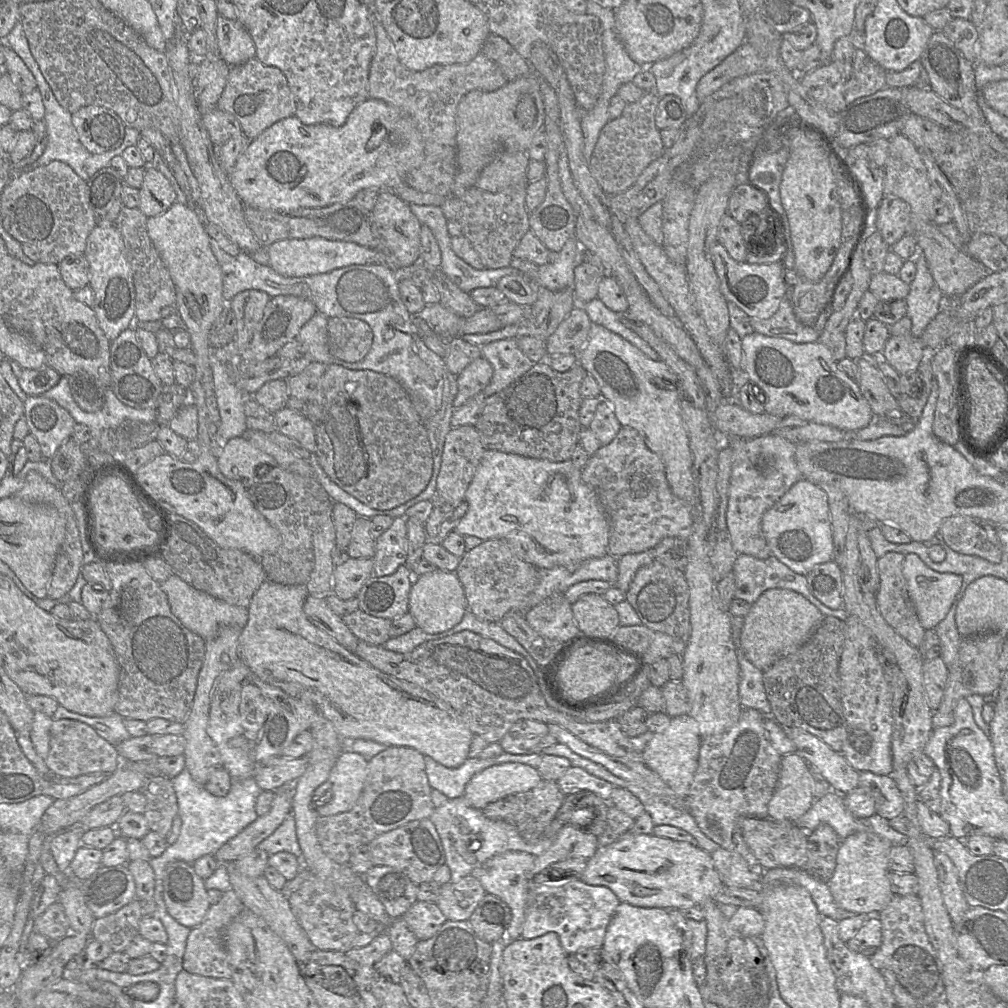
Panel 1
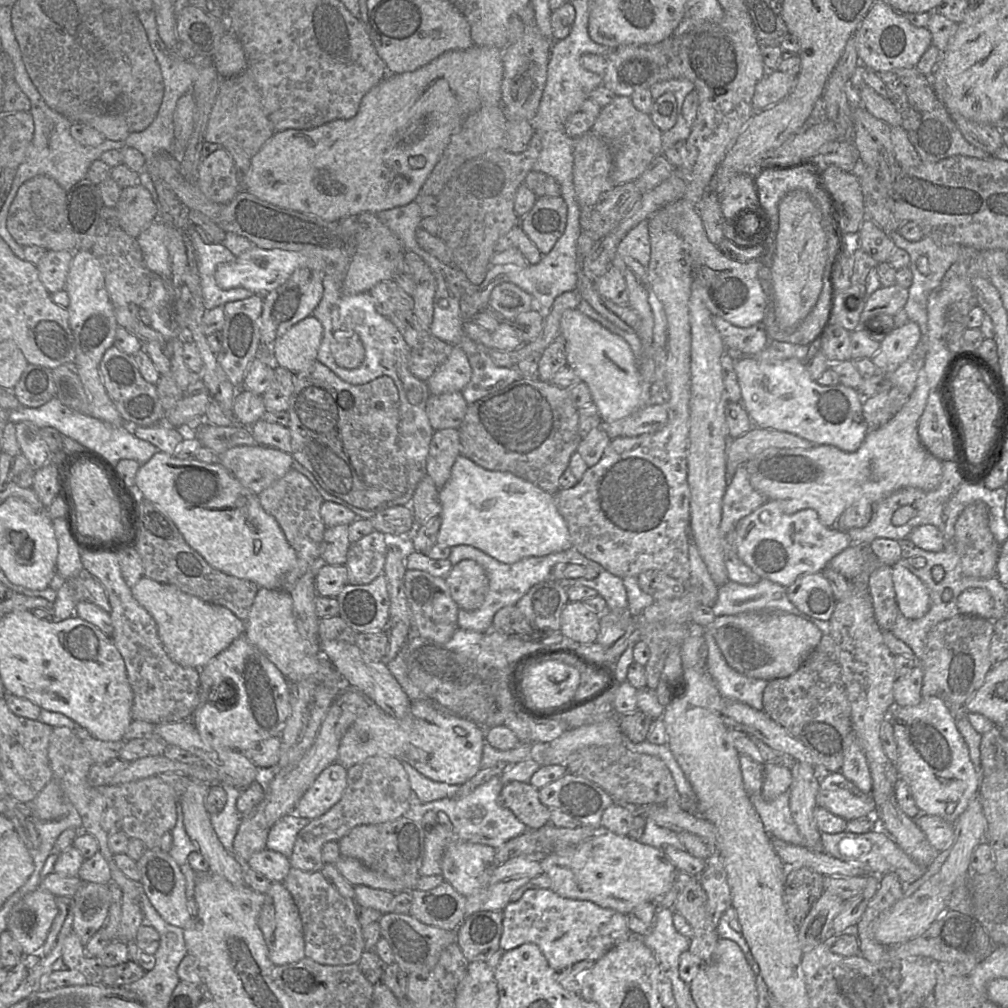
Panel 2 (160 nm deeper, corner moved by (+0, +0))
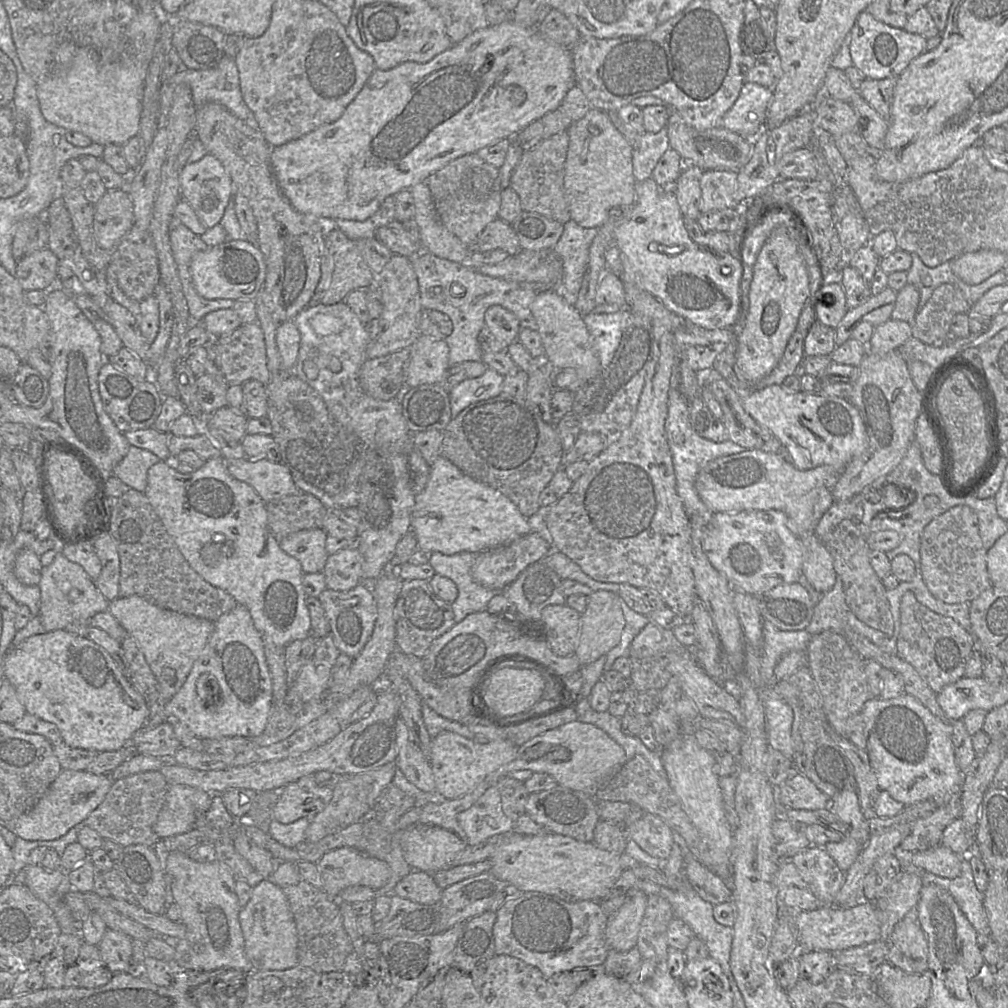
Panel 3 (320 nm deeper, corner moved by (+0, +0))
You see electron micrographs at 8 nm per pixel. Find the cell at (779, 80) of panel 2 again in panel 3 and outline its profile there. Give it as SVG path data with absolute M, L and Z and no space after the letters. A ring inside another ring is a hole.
M745 82L738 98L724 114L721 127L746 139L754 138L765 125L765 114L772 97L771 88Z

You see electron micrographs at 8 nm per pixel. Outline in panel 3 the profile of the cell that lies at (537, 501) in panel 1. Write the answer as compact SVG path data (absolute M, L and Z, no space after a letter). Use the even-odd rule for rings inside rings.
M440 455L430 466L425 489L416 495L411 530L417 536L418 549L453 555L495 548L533 529L529 520L501 492L473 480Z

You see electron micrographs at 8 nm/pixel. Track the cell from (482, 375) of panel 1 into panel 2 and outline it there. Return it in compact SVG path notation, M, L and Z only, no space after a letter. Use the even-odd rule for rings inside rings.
M454 345L447 360L426 380L426 383L431 394L461 392L470 381L471 375L468 355L459 345Z

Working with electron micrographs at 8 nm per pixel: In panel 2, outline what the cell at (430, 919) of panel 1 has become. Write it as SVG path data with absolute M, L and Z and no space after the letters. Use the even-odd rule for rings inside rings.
M387 913L378 921L381 937L390 945L395 963L408 975L425 979L436 966L441 952L456 942L457 930L426 925L410 914Z

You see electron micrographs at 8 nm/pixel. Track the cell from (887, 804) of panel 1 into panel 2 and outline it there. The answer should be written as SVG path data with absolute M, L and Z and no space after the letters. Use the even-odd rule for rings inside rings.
M841 771L818 773L817 807L822 807L845 820L872 816L876 804L871 793L864 793L847 780Z

